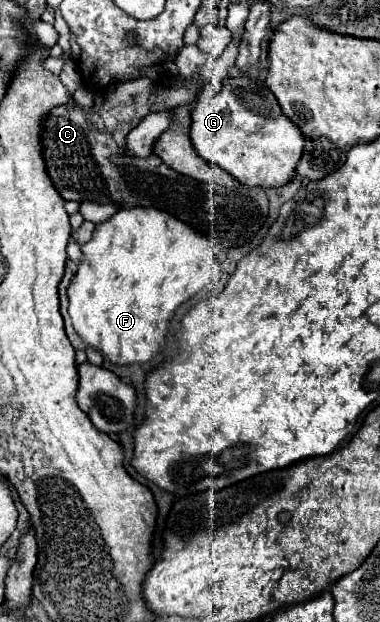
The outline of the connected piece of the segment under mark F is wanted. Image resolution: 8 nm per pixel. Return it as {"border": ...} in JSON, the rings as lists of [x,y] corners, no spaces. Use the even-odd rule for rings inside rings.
{"border":[[[137,205],[131,209],[119,209],[107,221],[97,223],[93,237],[81,245],[81,261],[67,287],[73,327],[85,339],[85,343],[89,343],[101,355],[107,355],[113,365],[147,363],[161,351],[159,345],[165,341],[165,331],[173,311],[193,295],[207,291],[215,279],[213,271],[217,271],[217,277],[221,277],[219,261],[213,255],[213,243],[185,221],[155,207]]]}

